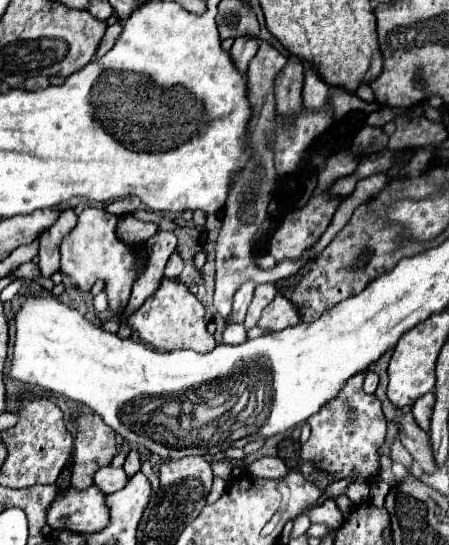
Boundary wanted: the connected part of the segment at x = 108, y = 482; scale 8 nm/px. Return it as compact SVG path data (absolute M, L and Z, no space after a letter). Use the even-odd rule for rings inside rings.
M101 467L93 475L93 485L99 487L99 491L105 495L111 495L111 493L123 489L127 481L129 481L129 477L125 475L125 471L121 467Z

